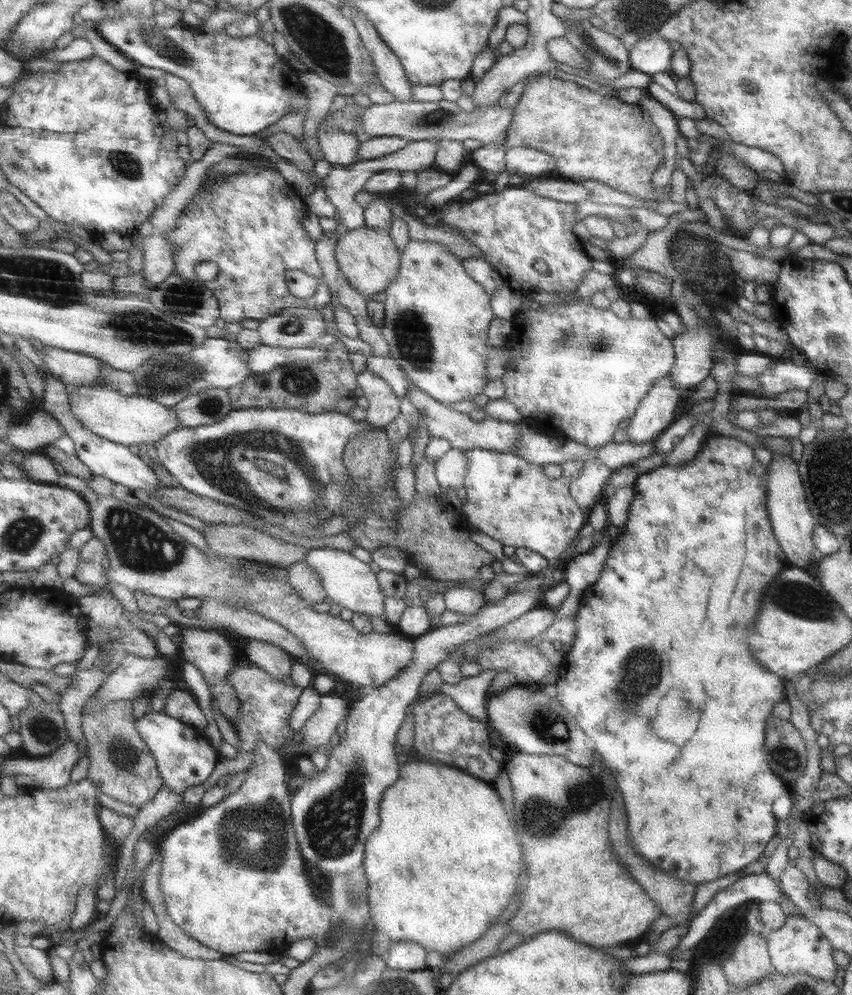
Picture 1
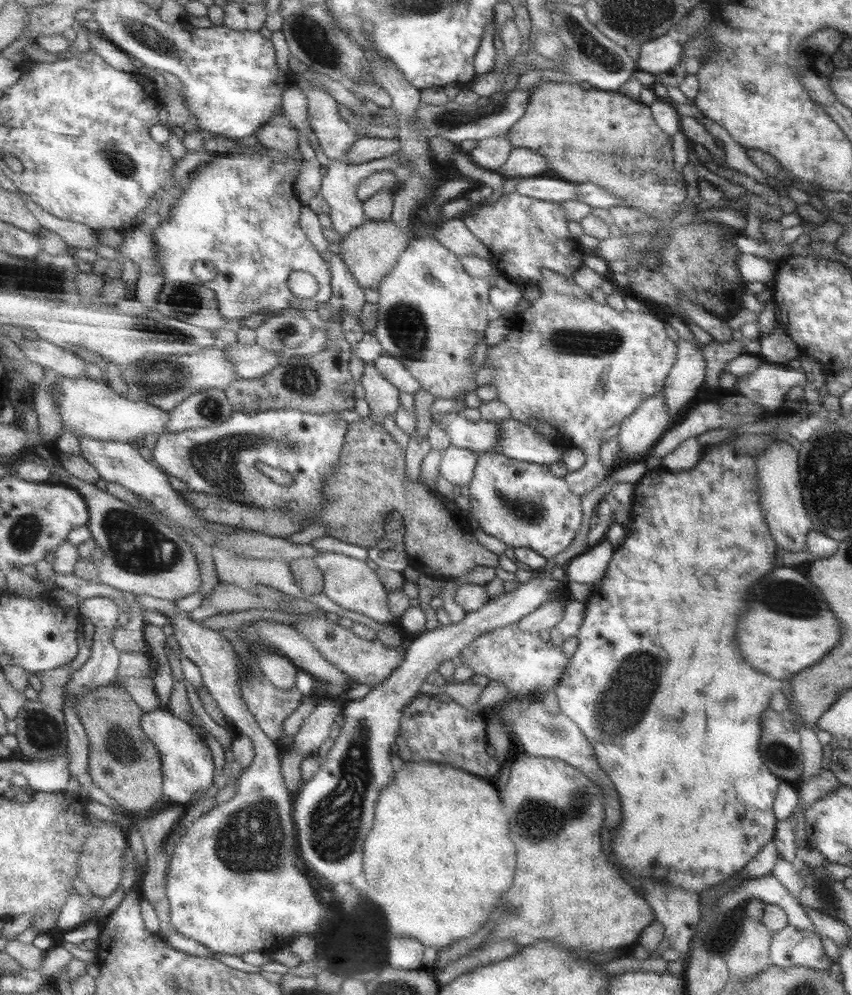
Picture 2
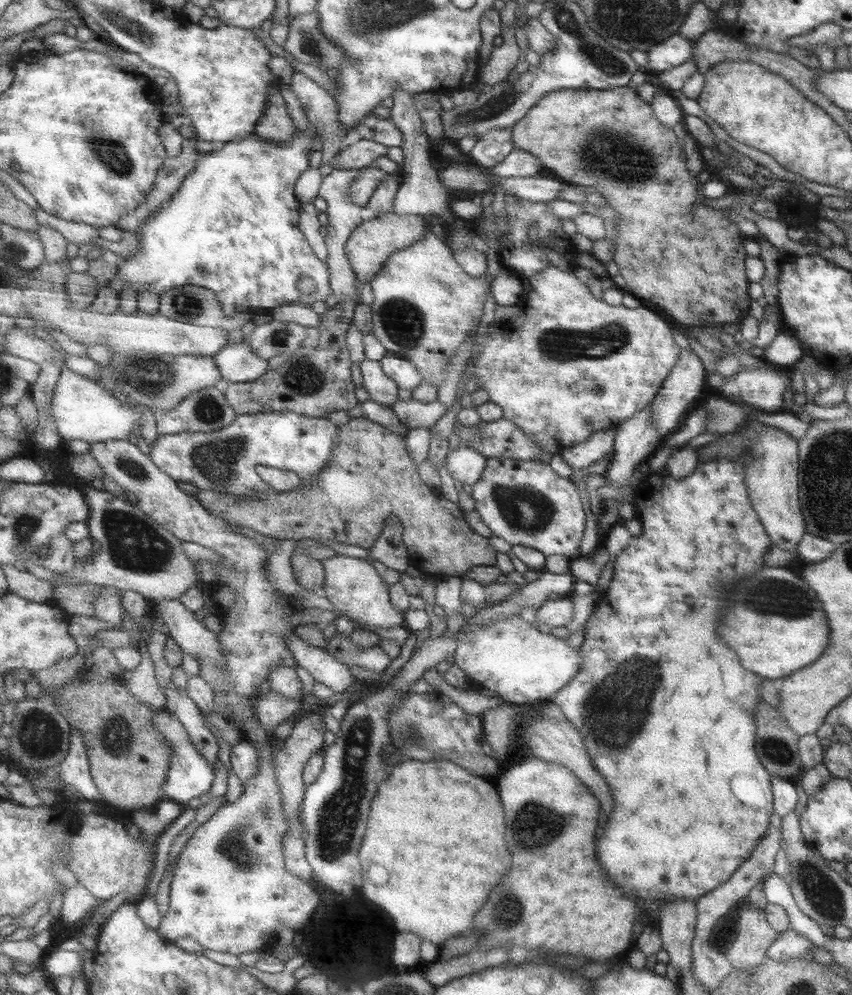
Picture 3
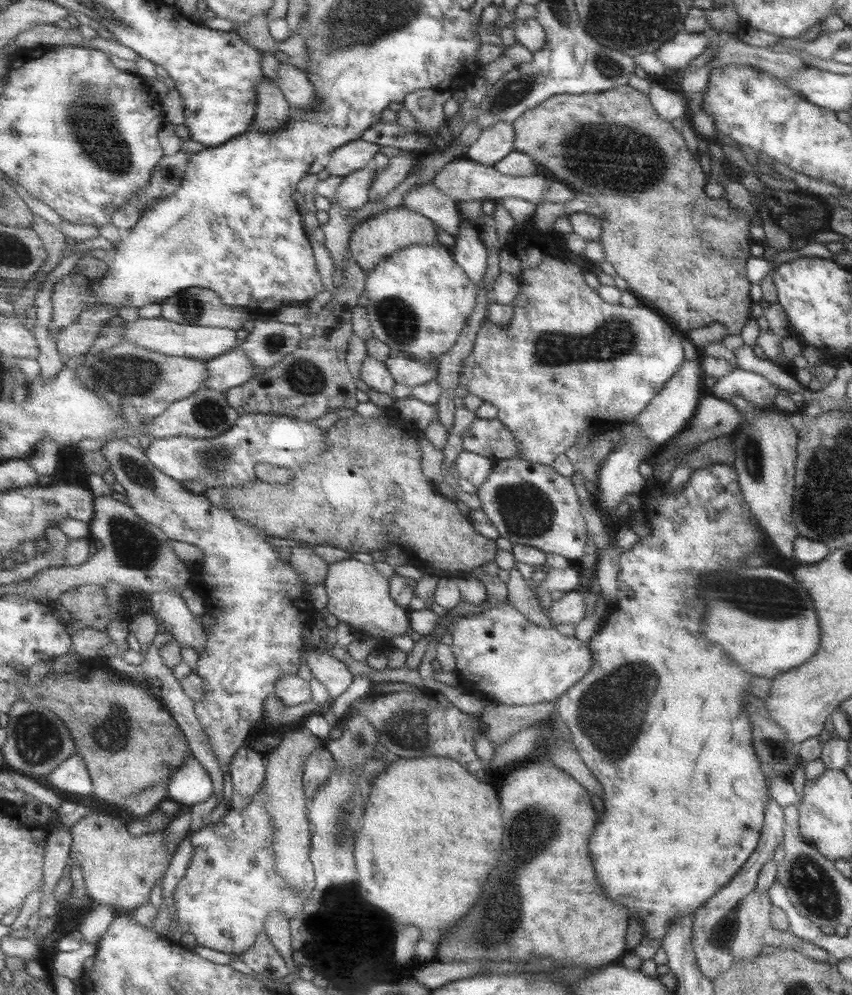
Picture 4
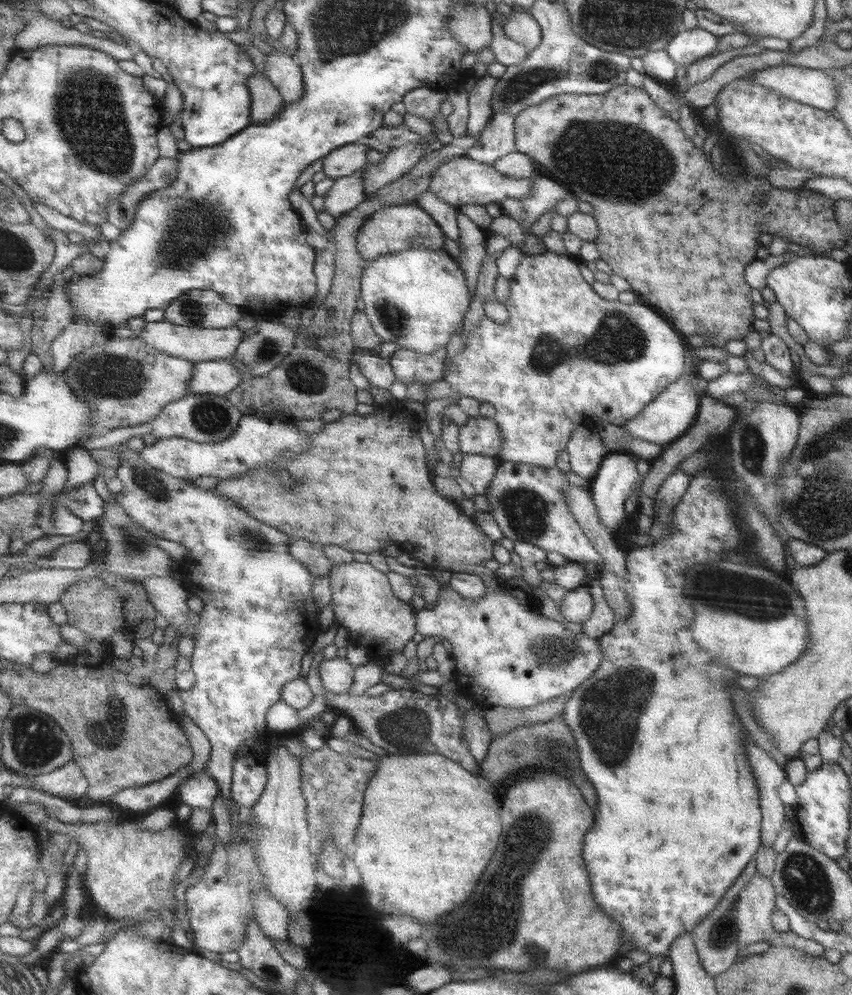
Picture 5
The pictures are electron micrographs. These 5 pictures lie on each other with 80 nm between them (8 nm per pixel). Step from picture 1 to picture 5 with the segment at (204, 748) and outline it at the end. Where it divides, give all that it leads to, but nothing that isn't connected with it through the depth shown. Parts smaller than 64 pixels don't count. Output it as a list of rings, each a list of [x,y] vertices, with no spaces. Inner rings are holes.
[[[208,771],[198,772],[178,787],[177,794],[182,802],[193,809],[200,807],[212,809],[220,788],[222,791],[218,780],[212,778]]]

